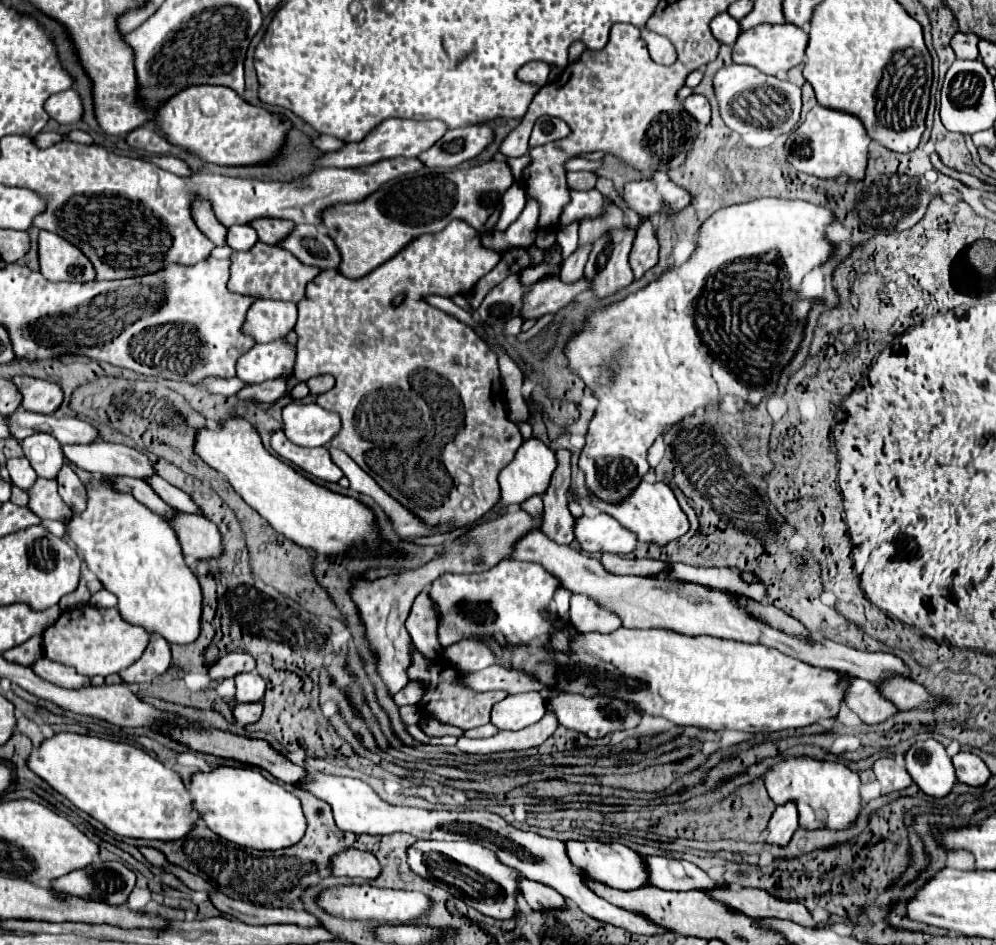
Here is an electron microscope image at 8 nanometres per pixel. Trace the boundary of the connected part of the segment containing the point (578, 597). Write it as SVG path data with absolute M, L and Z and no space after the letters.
M573 594L569 624L577 634L587 634L587 632L609 634L621 626L621 618L615 612L611 612L611 620L607 620L607 610L609 608L601 606L595 598L587 594Z

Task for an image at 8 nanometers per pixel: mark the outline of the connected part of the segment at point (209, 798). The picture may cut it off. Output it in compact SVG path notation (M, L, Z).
M221 766L213 772L199 772L193 776L191 792L197 798L197 812L203 822L219 836L233 844L255 850L281 850L297 844L307 820L297 796L283 786L269 782L257 768L229 768Z

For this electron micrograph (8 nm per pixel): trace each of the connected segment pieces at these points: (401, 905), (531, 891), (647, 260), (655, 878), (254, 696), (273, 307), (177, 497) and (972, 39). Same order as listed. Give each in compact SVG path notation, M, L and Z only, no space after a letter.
M369 884L363 886L337 886L319 898L319 906L339 918L353 918L353 920L383 920L383 922L409 922L411 918L421 916L429 906L431 900L419 892L405 892L405 890L381 890Z
M519 878L519 890L521 890L521 896L527 900L527 904L537 912L567 908L565 898L553 888L547 888L545 884L535 884L533 880Z
M643 220L639 224L629 260L635 280L639 280L647 270L651 270L659 262L659 242L651 220Z
M645 856L645 862L647 862L647 870L649 870L649 884L663 888L663 890L687 892L687 890L725 888L721 882L711 880L701 868L697 868L695 864L685 862L685 860Z
M245 672L235 676L237 702L261 702L265 696L265 680L255 672Z
M259 300L255 302L249 312L247 312L247 322L245 322L245 332L255 338L255 342L269 342L287 336L289 330L293 330L297 322L297 304L295 302L285 302L285 300Z
M147 476L145 482L147 482L147 484L155 490L155 494L157 494L163 502L167 502L171 508L181 510L181 512L195 512L195 514L199 514L199 508L195 508L193 500L191 500L183 490L173 488L171 484L167 484L163 478L159 478L159 476Z
M957 32L957 34L951 38L951 48L953 48L953 52L955 52L957 58L977 60L977 42L979 42L977 36Z

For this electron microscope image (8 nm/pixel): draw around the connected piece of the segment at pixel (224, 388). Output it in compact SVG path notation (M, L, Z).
M235 378L235 380L205 380L203 382L205 390L209 390L213 394L227 394L227 396L239 392L243 386L247 386L247 382L243 382L239 378Z

